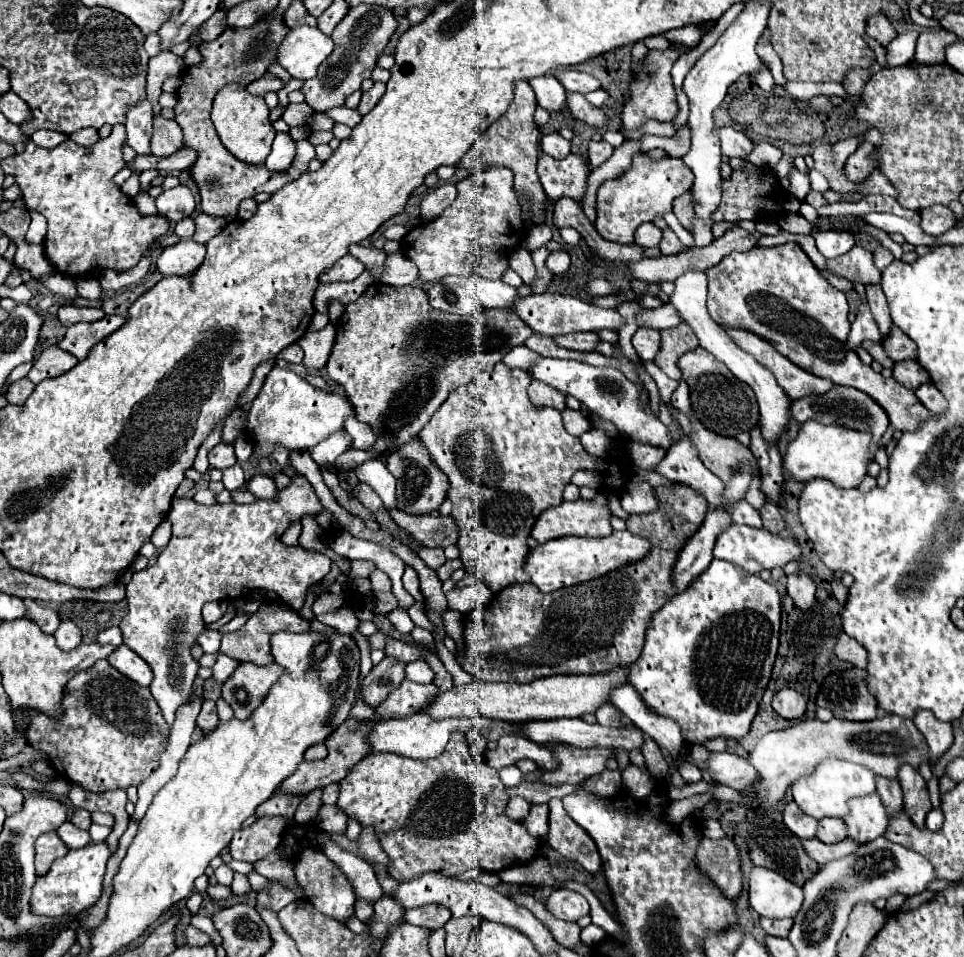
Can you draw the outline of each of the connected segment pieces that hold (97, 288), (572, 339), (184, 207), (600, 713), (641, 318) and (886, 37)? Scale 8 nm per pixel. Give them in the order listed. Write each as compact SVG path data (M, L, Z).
M77 277L75 289L77 289L77 295L81 295L85 299L99 299L101 297L101 285L95 277Z
M575 333L575 335L557 335L553 337L555 345L575 351L595 351L595 345L599 343L599 337L595 333Z
M179 185L175 189L163 191L155 201L157 201L157 209L159 215L171 219L171 221L181 221L185 217L189 217L195 211L195 203L193 203L193 193L189 187Z
M611 703L601 705L595 711L595 715L597 715L597 723L603 725L603 727L619 727L621 725L621 721L619 721L619 709L615 705L611 705Z
M665 303L659 309L643 309L637 315L637 323L639 327L651 327L651 329L669 329L669 327L677 327L681 323L681 319L675 315L675 309Z
M875 15L867 21L867 35L871 39L875 39L881 47L887 47L895 37L897 37L897 31L893 29L893 25L887 21L887 17L883 15Z

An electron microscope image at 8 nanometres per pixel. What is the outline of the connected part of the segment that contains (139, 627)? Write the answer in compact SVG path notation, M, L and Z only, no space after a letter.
M293 477L291 485L279 491L279 499L275 501L259 499L251 505L219 505L217 503L211 507L199 505L197 501L193 501L193 497L179 497L173 501L171 511L167 515L167 519L173 525L171 541L161 551L155 565L147 567L145 571L133 573L133 579L127 585L129 613L119 623L123 631L123 643L131 647L139 657L143 657L153 669L155 677L149 689L155 701L159 703L163 717L169 725L173 725L177 709L181 705L187 705L189 699L193 697L193 683L199 671L199 663L191 659L189 649L191 645L195 645L195 637L199 635L201 627L205 627L201 619L201 607L207 601L221 601L221 599L235 601L239 597L247 597L247 593L255 589L269 589L269 591L275 591L283 599L283 603L299 611L303 607L307 587L311 587L311 583L323 581L323 577L331 571L329 557L321 553L305 551L299 545L285 547L275 537L275 533L283 533L289 527L291 519L301 515L299 507L305 507L305 513L319 513L323 509L311 483L305 477Z

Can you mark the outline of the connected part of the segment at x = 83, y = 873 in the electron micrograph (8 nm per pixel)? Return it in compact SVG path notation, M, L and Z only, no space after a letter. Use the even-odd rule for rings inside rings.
M99 841L99 843L89 843L83 849L71 849L65 857L55 859L49 873L45 877L39 877L33 887L33 895L31 895L33 911L47 917L77 919L83 909L89 909L99 901L103 893L103 875L109 857L111 857L111 849L107 847L105 841Z

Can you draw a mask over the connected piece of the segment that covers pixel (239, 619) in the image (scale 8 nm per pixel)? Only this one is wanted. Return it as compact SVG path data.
M246 613L237 614L231 621L229 621L227 624L219 628L219 631L222 634L237 631L241 629L241 627L243 627L248 618L249 614Z

